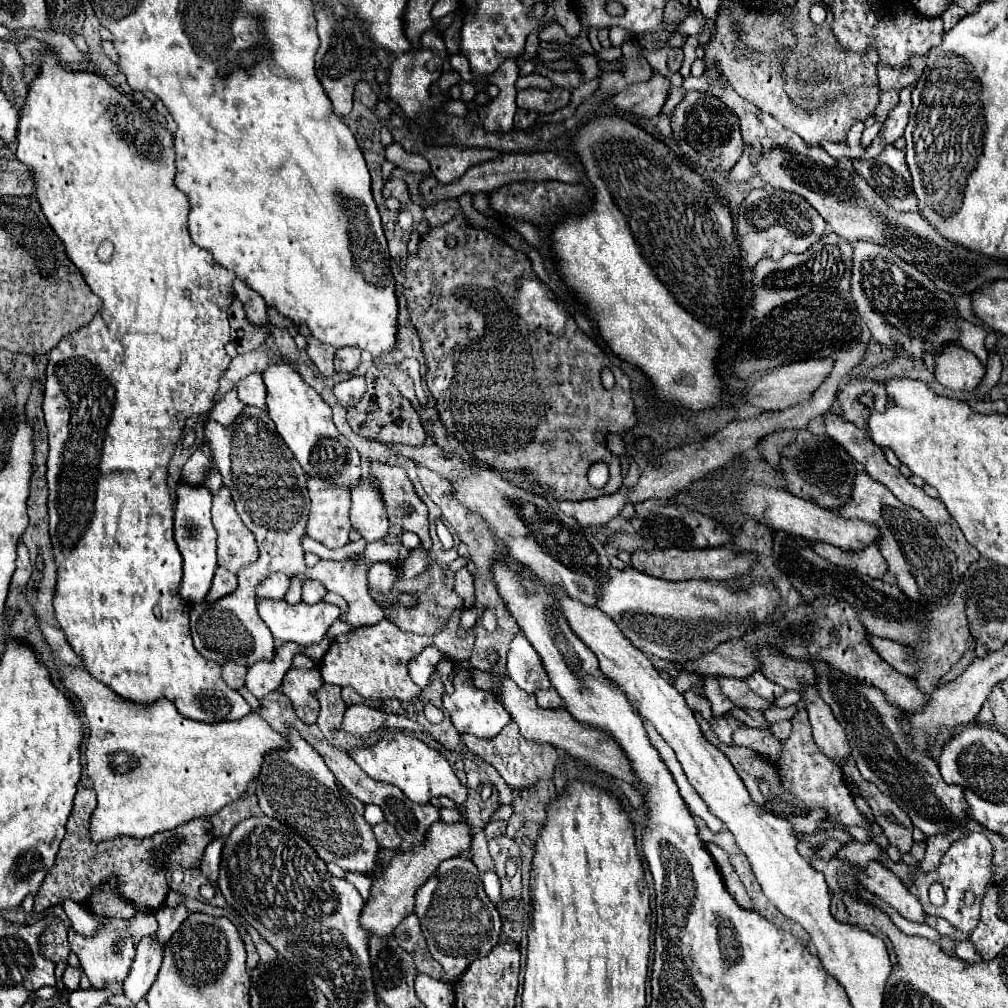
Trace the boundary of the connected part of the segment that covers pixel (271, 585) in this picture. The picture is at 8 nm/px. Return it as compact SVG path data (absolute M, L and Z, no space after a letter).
M270 574L268 578L262 580L262 584L258 584L256 596L258 598L284 598L284 594L288 592L288 576L286 574Z

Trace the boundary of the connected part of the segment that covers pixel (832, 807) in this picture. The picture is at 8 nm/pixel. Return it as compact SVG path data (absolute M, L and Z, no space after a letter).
M800 708L800 712L792 720L792 736L782 744L782 760L780 760L780 776L782 776L782 788L770 790L766 782L760 782L760 790L766 796L778 796L780 800L788 800L794 806L806 806L810 810L826 808L828 820L844 824L844 826L864 826L870 828L868 820L858 812L854 806L852 794L842 780L842 768L836 766L828 756L824 756L812 738L812 726L808 722L808 712Z

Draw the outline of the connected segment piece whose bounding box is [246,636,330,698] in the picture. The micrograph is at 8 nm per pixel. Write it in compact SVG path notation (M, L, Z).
M328 636L322 638L322 642L318 646L294 646L294 644L288 644L288 642L278 644L276 652L274 652L274 660L256 662L254 666L250 666L248 676L246 676L246 688L256 698L266 696L268 692L272 692L272 690L276 690L280 686L284 674L292 666L294 654L302 652L302 654L308 654L308 656L320 660L324 656L324 652L328 650L328 646L330 646L330 638Z

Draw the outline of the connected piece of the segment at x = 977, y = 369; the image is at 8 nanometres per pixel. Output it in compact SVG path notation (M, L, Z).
M950 344L936 356L934 374L944 388L972 392L982 382L986 370L972 352L958 344Z

